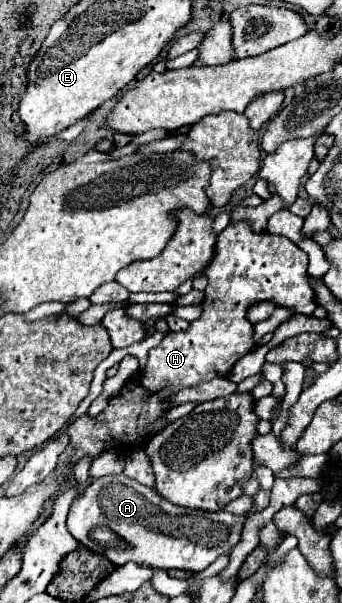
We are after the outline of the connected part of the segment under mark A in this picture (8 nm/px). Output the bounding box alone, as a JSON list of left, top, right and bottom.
[67,475,247,571]

